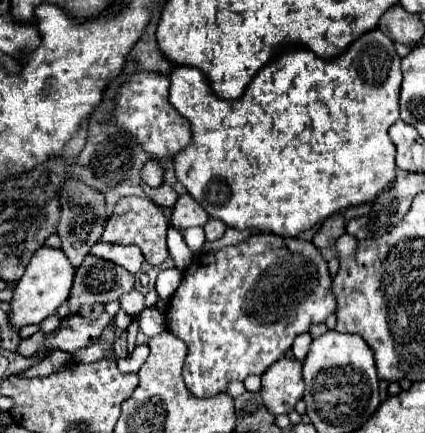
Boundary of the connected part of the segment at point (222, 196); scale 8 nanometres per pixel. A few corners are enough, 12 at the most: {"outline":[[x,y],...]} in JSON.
{"outline":[[287,47],[235,101],[175,65],[209,217],[297,237],[395,181],[401,57]]}

